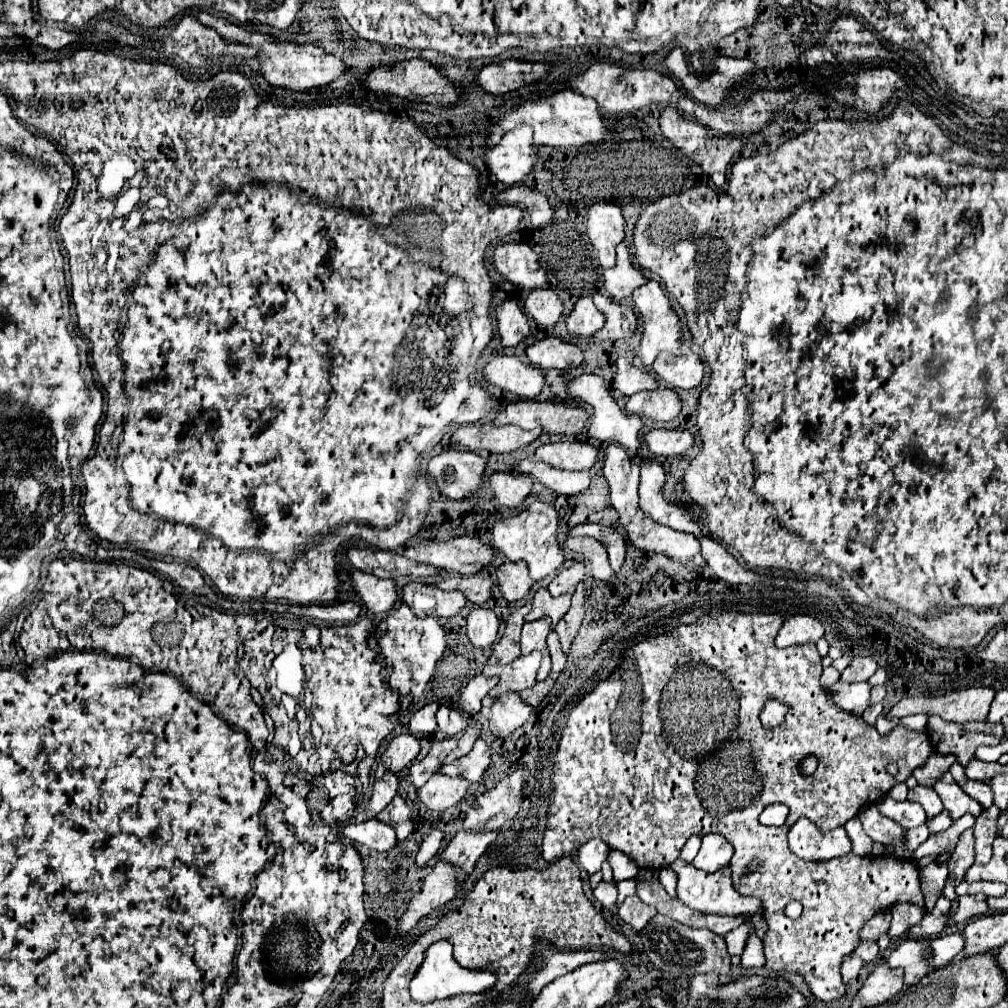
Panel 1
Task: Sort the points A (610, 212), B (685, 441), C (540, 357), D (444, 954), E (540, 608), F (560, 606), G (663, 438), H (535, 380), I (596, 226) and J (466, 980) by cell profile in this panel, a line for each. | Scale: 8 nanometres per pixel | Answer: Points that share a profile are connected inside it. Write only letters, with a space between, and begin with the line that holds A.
A I
B G
C
D J
E F
H

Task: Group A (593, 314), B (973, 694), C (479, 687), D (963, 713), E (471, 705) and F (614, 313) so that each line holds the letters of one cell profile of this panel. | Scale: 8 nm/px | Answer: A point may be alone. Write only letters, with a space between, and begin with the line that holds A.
A
B D
C E
F

